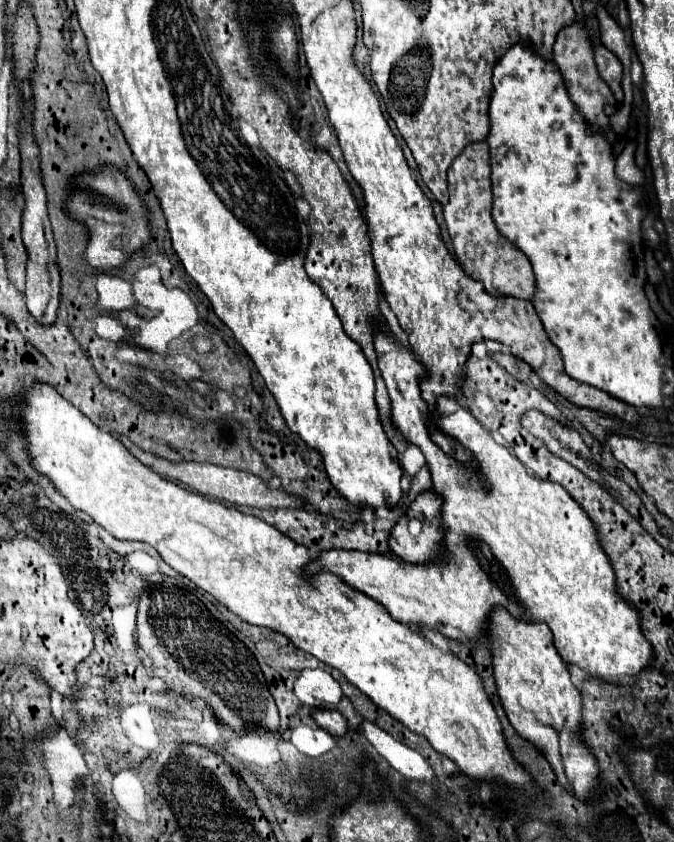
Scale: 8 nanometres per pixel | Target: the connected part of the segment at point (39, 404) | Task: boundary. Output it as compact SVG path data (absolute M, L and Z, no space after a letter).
M35 383L25 397L27 405L23 407L23 427L29 437L31 463L55 483L75 509L85 511L117 539L149 543L161 553L167 565L213 595L239 619L285 635L297 649L303 649L341 671L347 681L365 693L379 709L401 721L411 731L423 735L435 751L455 761L469 777L481 779L481 775L485 775L485 779L505 779L505 783L517 783L517 787L523 787L529 775L509 759L497 713L485 695L481 679L477 679L477 673L467 667L467 663L461 663L453 653L433 647L421 633L407 625L393 621L385 607L345 585L337 575L329 571L307 575L305 567L313 561L313 555L305 545L295 543L253 515L239 513L219 501L209 501L205 495L175 485L145 467L119 439L93 425L51 385Z

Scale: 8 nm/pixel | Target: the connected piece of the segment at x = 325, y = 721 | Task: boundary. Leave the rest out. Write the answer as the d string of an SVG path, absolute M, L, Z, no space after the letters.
M313 711L313 719L333 737L343 737L347 733L347 719L339 711Z

